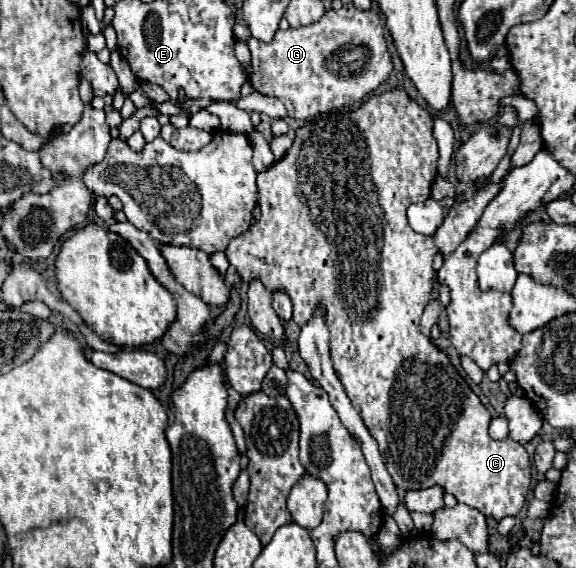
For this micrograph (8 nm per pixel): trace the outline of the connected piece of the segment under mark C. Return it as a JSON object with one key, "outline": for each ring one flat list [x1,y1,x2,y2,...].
{"outline":[[396,89,396,91,388,91,382,95,370,97,360,109,332,111,332,113,326,113,326,115,298,127,296,139,294,139,292,147,288,149,288,153,280,161,276,161,272,167,258,173,260,219,246,233,232,239,232,243,228,245,226,257,228,257,230,265,236,267,238,275,242,277,244,283,252,283,254,279,258,279,258,281,262,281,262,285,268,291,286,291,292,299,292,305,294,305,292,319,298,327,304,327,310,321,310,317,314,315,314,309,322,307,324,319,326,319,326,325,330,331,330,353,332,353,334,369,340,375,340,381,346,389,346,395,352,401,352,407,360,413,370,435,376,439,380,455,384,459,384,465,386,465,386,469,398,489,412,491,412,489,428,489,428,487,440,485,444,489,444,493,454,495,458,503,474,507,482,515,486,515,486,517,492,515,496,521,500,521,506,515,518,515,526,503,526,495,530,491,530,457,520,443,508,441,508,439,496,441,488,435,488,423,492,419,490,411,480,403,476,393,472,393,468,383,456,373,450,359,442,351,438,351,428,337,424,337,420,333,420,315,430,299,432,277,434,277,432,259,438,253,438,247,434,245,432,237,418,235,416,231,410,229,410,225,406,221,406,209,412,203,422,203,422,201,430,199,432,183,438,175,438,145,434,139,432,125,434,125,434,121,430,117,430,113,424,111,422,107,418,107,404,91]]}

